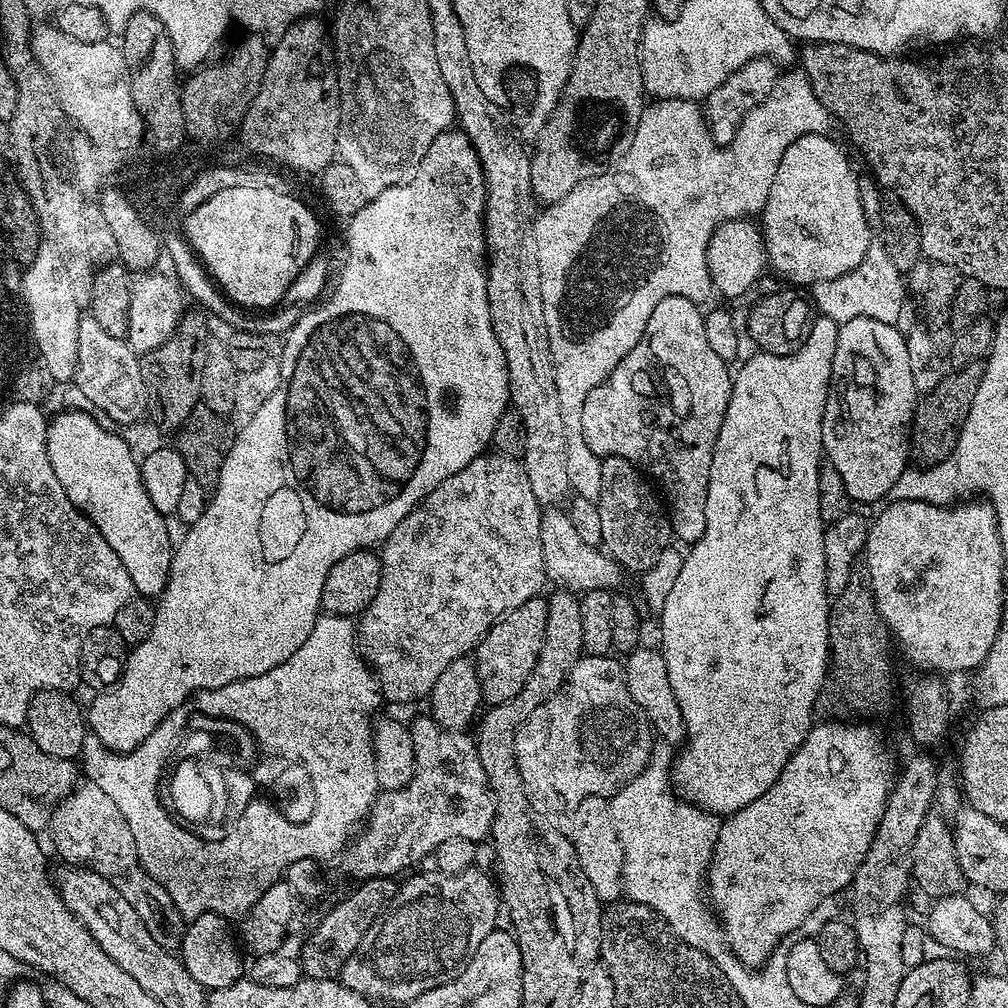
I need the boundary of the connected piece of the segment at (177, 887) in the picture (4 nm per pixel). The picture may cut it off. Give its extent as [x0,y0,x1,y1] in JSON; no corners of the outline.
[82,614,382,918]

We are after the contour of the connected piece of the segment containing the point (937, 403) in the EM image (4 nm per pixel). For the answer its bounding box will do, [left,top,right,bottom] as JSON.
[910,362,984,466]

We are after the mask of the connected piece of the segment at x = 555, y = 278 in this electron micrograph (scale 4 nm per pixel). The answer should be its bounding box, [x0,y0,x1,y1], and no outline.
[534,70,830,501]

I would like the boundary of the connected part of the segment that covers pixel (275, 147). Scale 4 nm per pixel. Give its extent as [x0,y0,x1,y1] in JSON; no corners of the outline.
[242,18,340,173]

